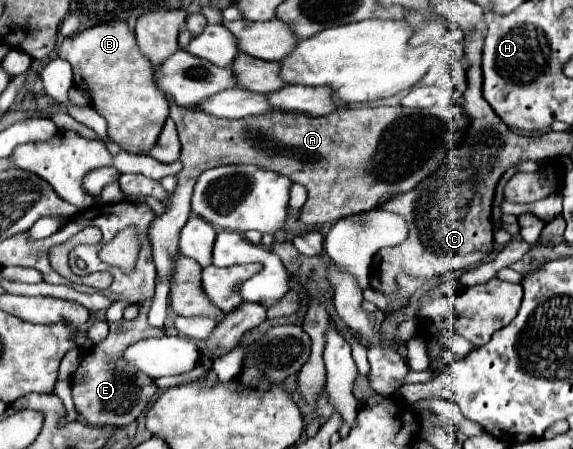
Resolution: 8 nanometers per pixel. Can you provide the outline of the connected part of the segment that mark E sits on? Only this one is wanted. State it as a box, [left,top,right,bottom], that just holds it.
[72,298,164,428]

